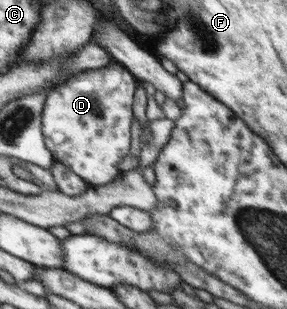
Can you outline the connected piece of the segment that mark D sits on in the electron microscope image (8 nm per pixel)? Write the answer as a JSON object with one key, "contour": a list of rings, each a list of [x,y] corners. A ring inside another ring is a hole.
{"contour":[[[117,61],[97,70],[79,72],[49,90],[42,115],[42,134],[54,159],[69,167],[90,187],[108,184],[119,176],[119,162],[130,153],[132,111],[137,79]]]}

